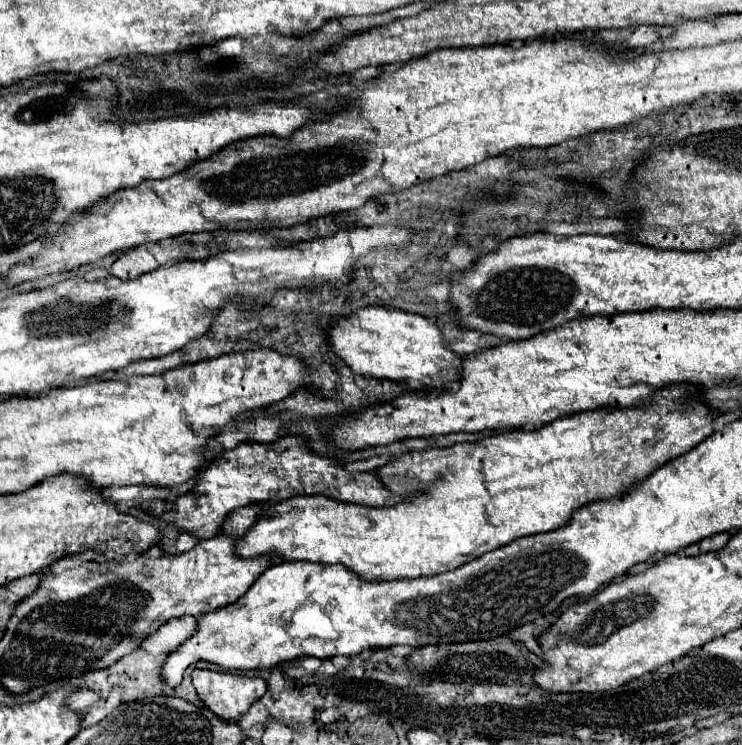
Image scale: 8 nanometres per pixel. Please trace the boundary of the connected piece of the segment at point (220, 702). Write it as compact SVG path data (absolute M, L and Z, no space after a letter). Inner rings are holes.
M195 669L193 687L213 713L223 719L235 721L237 717L247 713L253 701L265 695L267 681L261 677Z

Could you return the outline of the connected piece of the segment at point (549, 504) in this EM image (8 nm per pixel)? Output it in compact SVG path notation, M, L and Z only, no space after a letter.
M671 385L671 389L665 389L655 397L655 405L647 405L647 409L597 409L595 413L561 417L559 421L529 433L519 429L489 435L475 443L413 451L377 469L381 481L393 493L407 493L409 501L393 507L367 507L325 495L291 497L263 511L259 525L255 525L247 537L239 537L237 553L241 557L277 553L291 561L307 559L317 563L341 563L367 581L409 579L453 571L519 537L555 531L567 525L571 513L581 505L625 495L637 481L645 479L671 459L691 451L711 435L713 423L713 415L705 405L699 401L685 401L685 395L693 393L695 387Z

